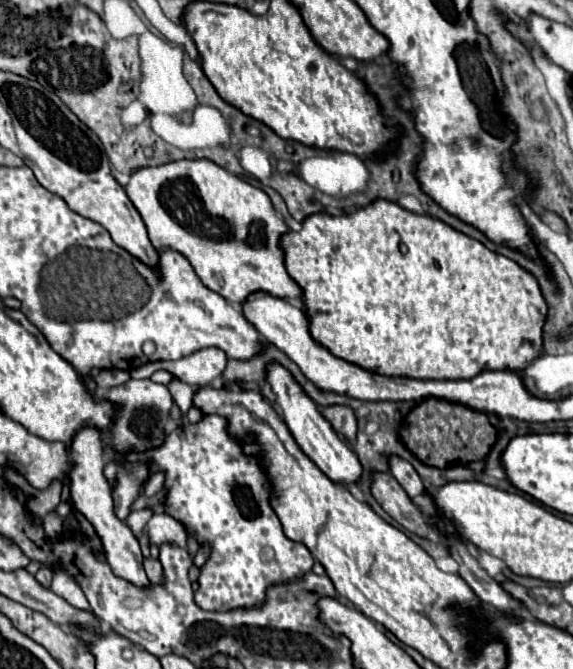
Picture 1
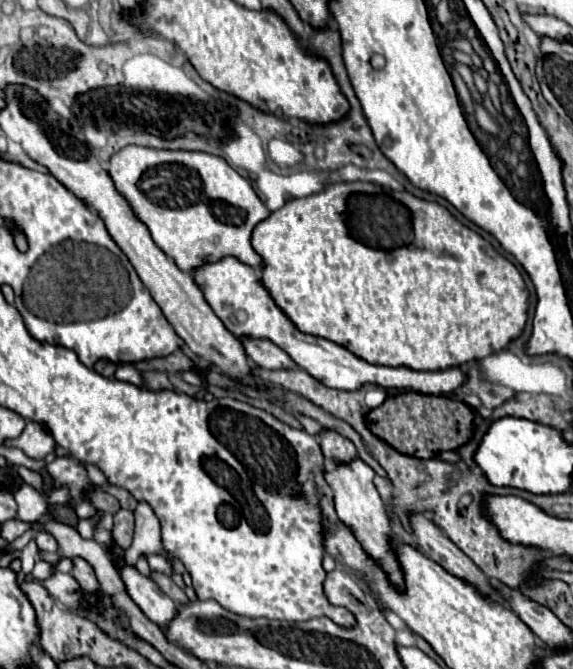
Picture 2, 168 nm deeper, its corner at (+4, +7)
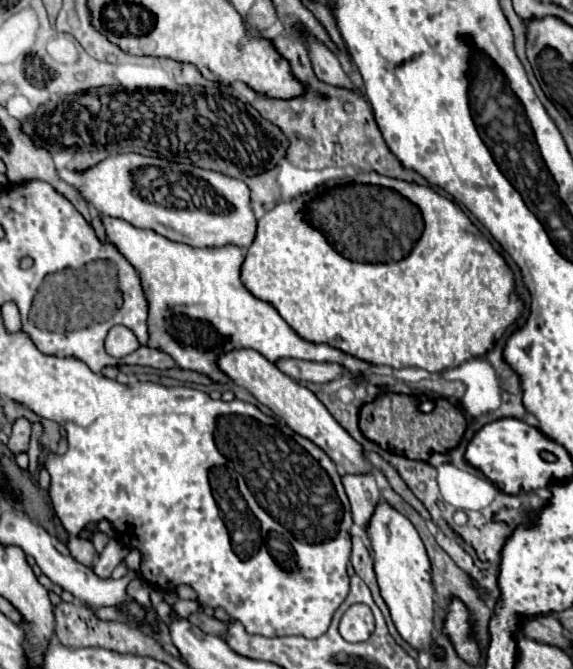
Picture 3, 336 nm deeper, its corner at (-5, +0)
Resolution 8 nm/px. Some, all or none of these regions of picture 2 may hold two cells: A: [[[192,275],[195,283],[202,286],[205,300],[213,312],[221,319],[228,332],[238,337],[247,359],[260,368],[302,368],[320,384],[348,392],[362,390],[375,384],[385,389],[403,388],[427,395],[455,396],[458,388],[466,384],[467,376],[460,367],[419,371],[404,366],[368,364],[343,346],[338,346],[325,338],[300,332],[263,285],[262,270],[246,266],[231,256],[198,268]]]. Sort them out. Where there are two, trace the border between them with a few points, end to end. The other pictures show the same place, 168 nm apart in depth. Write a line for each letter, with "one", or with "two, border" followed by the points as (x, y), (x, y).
A: two, border (238, 337), (247, 335), (252, 338), (264, 337), (269, 339), (298, 366)

